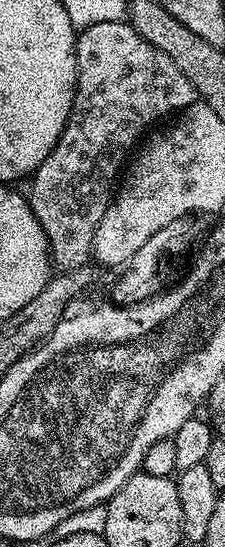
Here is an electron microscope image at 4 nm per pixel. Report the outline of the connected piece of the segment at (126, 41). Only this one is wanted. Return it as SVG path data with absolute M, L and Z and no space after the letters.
M126 21L95 24L78 33L77 91L73 107L55 148L51 148L47 160L31 175L33 187L27 190L29 206L47 236L49 256L58 271L74 270L90 261L95 228L99 228L99 220L107 212L115 183L123 170L121 157L136 147L138 140L154 125L153 121L171 112L184 111L196 100L196 90L187 76L175 68L165 52L139 37Z

